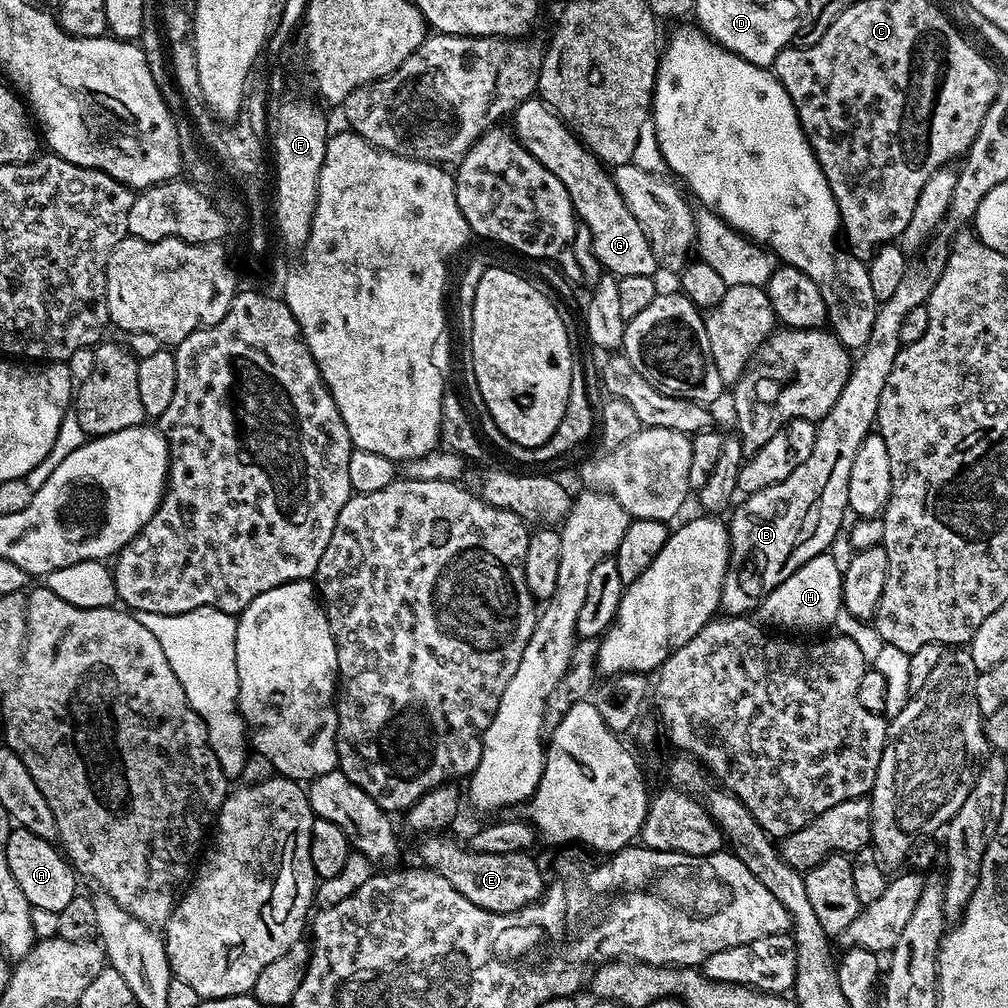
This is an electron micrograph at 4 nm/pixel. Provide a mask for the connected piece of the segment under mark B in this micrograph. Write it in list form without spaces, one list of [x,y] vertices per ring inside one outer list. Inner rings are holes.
[[[937,234],[927,241],[919,253],[920,261],[909,267],[895,293],[877,307],[868,347],[855,357],[852,375],[842,394],[838,394],[838,402],[834,402],[832,409],[816,424],[816,441],[810,458],[806,458],[806,462],[802,462],[802,466],[798,466],[790,478],[782,478],[782,482],[774,486],[766,486],[766,490],[747,493],[743,497],[744,501],[741,499],[731,509],[732,520],[727,521],[727,526],[732,545],[720,599],[720,607],[727,615],[743,616],[751,613],[751,608],[752,611],[759,609],[766,596],[782,582],[786,582],[782,570],[786,558],[794,554],[806,538],[816,534],[820,506],[834,460],[844,448],[846,452],[858,454],[860,443],[873,431],[878,414],[878,398],[882,398],[882,386],[886,386],[890,366],[894,366],[894,358],[898,358],[902,347],[899,336],[902,322],[910,310],[927,305],[932,287],[938,282],[948,261],[949,243],[949,237],[943,234]]]

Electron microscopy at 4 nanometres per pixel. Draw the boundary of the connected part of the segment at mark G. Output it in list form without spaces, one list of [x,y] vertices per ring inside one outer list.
[[[533,98],[522,102],[511,113],[511,120],[511,131],[521,146],[534,154],[534,158],[538,158],[538,162],[542,162],[542,166],[546,166],[546,170],[550,170],[550,174],[554,174],[558,182],[566,186],[566,194],[570,194],[577,221],[584,224],[586,230],[590,230],[595,257],[601,267],[618,278],[631,275],[653,277],[659,267],[656,256],[642,225],[623,201],[613,180],[613,173],[600,163],[599,158],[564,125],[563,120],[543,100]]]

